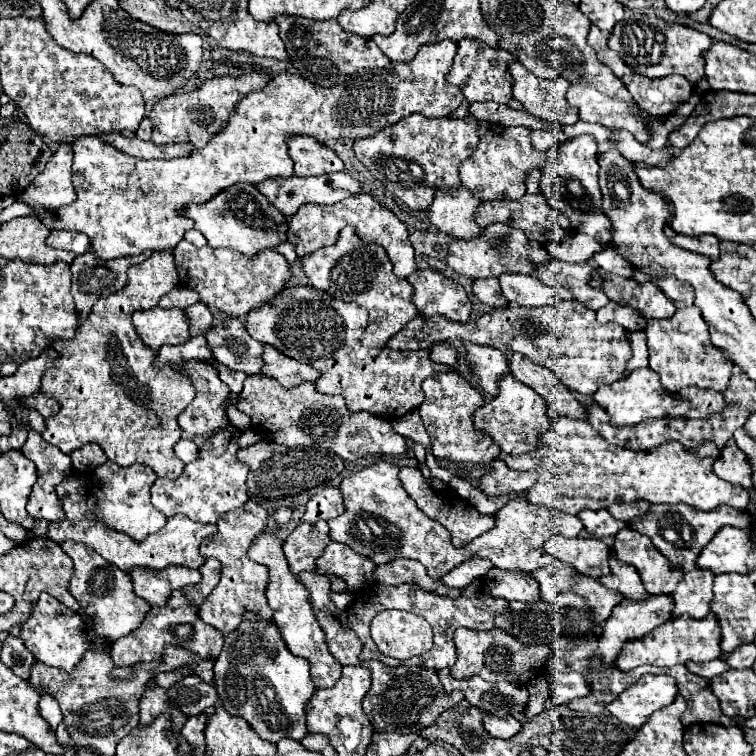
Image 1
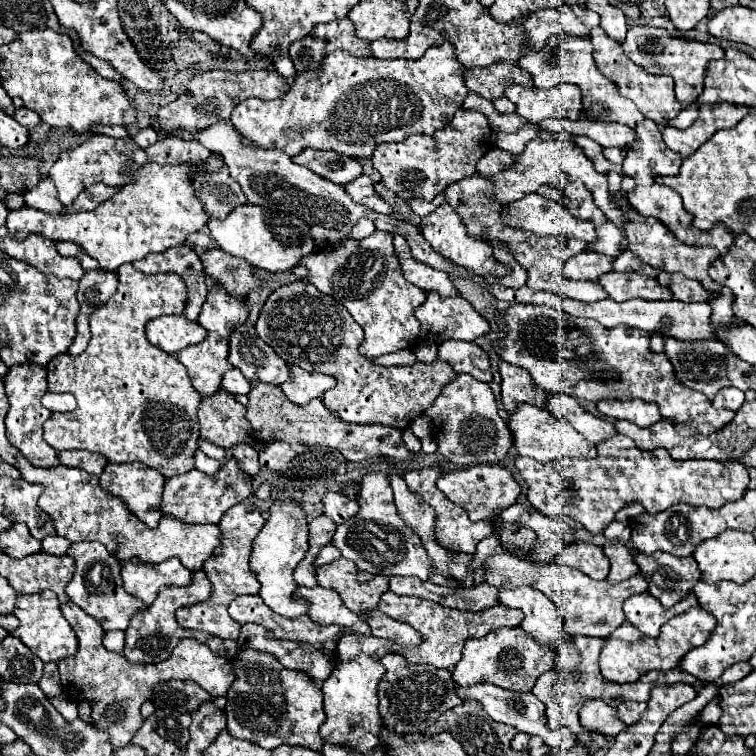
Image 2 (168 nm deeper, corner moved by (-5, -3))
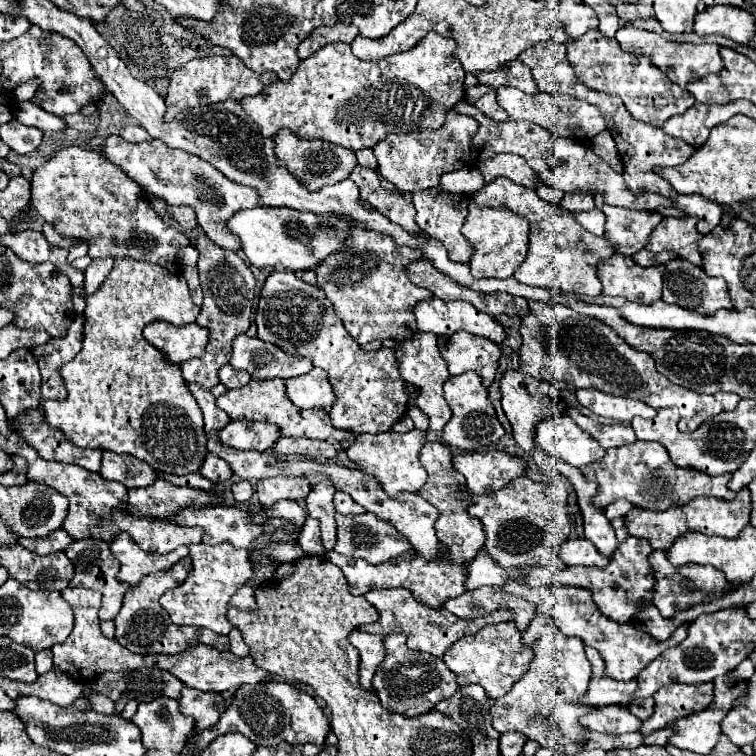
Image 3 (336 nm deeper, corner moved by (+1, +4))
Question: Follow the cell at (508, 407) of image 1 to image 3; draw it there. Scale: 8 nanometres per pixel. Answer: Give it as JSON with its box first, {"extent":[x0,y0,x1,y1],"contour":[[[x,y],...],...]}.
{"extent":[533,416,603,466],"contour":[[[569,416],[541,420],[533,432],[535,448],[559,456],[571,466],[583,466],[603,456],[603,448],[587,432],[583,432]]]}

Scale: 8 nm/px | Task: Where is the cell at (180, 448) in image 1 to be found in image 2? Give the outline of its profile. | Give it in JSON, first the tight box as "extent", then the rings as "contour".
{"extent":[195,451,221,477],"contour":[[[197,451],[197,455],[195,455],[195,469],[205,473],[205,475],[209,475],[209,477],[213,477],[221,469],[221,463],[215,461],[215,459],[209,459],[203,451]]]}

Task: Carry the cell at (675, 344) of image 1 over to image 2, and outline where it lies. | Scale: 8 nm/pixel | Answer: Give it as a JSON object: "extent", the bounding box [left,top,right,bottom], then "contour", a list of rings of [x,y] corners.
{"extent":[713,387,743,411],"contour":[[[727,387],[727,389],[721,389],[715,399],[713,399],[713,407],[717,409],[729,409],[729,411],[737,411],[741,405],[743,405],[743,391],[741,389],[735,389],[735,387]]]}

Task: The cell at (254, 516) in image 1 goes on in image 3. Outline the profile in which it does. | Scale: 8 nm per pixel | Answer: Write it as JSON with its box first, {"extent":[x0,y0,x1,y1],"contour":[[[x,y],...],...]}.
{"extent":[161,542,253,634],"contour":[[[223,542],[217,546],[209,544],[191,544],[189,558],[193,562],[191,576],[175,590],[169,590],[161,596],[161,606],[165,606],[167,614],[171,616],[173,624],[189,624],[189,626],[205,626],[217,634],[229,634],[231,622],[225,618],[227,602],[231,594],[239,588],[247,586],[253,578],[253,566],[247,560],[249,552],[235,548],[231,542]]]}

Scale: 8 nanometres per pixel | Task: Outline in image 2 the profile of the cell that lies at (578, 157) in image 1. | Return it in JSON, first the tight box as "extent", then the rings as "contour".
{"extent":[563,181,607,225],"contour":[[[581,181],[569,183],[569,185],[565,187],[563,205],[565,205],[567,211],[569,211],[571,215],[575,215],[577,219],[591,221],[593,225],[603,225],[603,223],[607,221],[605,215],[601,213],[601,209],[593,203],[591,191],[589,191]]]}

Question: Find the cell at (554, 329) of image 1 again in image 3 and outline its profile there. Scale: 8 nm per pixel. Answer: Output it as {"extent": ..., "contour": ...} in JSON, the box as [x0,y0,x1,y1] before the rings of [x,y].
{"extent":[519,300,723,432],"contour":[[[529,300],[529,314],[523,316],[519,332],[521,372],[535,380],[555,378],[573,388],[595,388],[607,394],[643,400],[655,410],[677,406],[681,410],[681,432],[693,432],[703,422],[723,412],[721,404],[713,396],[671,384],[663,374],[657,372],[655,358],[649,352],[635,350],[611,326],[597,318],[581,316],[561,304]]]}

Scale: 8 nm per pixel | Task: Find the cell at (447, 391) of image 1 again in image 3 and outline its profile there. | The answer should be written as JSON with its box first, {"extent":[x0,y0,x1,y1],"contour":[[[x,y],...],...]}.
{"extent":[441,372,505,452],"contour":[[[475,372],[451,376],[443,384],[443,392],[445,392],[445,400],[453,412],[451,420],[443,428],[443,436],[441,436],[443,444],[453,448],[455,452],[483,452],[483,450],[491,448],[493,444],[497,444],[499,438],[503,438],[505,428],[497,420],[497,414],[489,400],[487,388],[483,386],[483,380]]]}

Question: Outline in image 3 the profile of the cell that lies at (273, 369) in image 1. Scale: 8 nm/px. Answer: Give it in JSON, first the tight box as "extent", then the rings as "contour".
{"extent":[285,366,335,408],"contour":[[[317,366],[299,378],[285,380],[285,390],[299,408],[329,408],[335,400],[327,372]]]}

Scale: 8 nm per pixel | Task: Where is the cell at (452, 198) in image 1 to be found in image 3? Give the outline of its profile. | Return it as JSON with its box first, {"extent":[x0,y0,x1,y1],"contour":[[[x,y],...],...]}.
{"extent":[471,176,615,296],"contour":[[[503,176],[487,182],[481,190],[471,194],[471,200],[479,208],[511,208],[511,212],[529,220],[529,252],[525,268],[519,268],[519,272],[513,274],[519,282],[581,296],[599,296],[603,292],[603,284],[597,278],[597,262],[611,256],[615,248],[603,236],[591,236],[591,232],[579,228],[567,210],[551,208],[551,204],[543,202],[535,190],[523,188]]]}

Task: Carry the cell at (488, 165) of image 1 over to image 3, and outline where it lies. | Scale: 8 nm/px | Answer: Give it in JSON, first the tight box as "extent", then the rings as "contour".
{"extent":[603,204,661,256],"contour":[[[609,204],[603,206],[603,214],[607,218],[605,238],[615,246],[617,254],[627,254],[627,256],[639,252],[647,244],[651,230],[661,220],[657,212],[631,210]]]}

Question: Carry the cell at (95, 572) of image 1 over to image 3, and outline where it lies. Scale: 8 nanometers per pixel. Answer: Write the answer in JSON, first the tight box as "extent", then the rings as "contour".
{"extent":[65,540,129,620],"contour":[[[73,540],[67,546],[65,554],[75,566],[75,574],[73,574],[73,580],[69,582],[69,586],[83,586],[83,588],[91,588],[91,590],[101,592],[103,604],[101,604],[101,610],[99,610],[99,618],[101,620],[113,620],[117,616],[119,608],[121,608],[123,596],[129,590],[129,586],[115,578],[115,574],[119,572],[119,562],[111,554],[109,544],[103,544],[103,540]]]}

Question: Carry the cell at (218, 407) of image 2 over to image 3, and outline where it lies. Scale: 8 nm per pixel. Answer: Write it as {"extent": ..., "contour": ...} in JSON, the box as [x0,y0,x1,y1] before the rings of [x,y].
{"extent":[219,418,279,452],"contour":[[[247,418],[231,420],[225,428],[219,430],[219,440],[225,446],[237,450],[257,450],[265,452],[279,438],[279,430],[275,424],[267,422],[251,422]]]}

